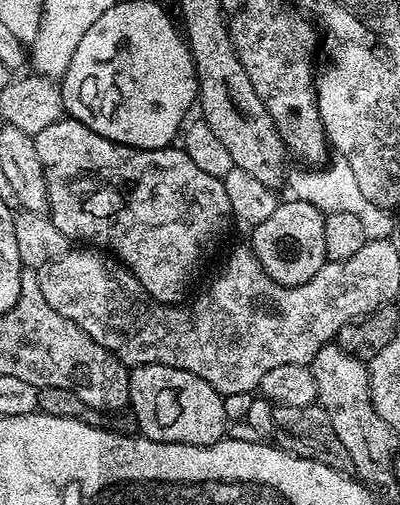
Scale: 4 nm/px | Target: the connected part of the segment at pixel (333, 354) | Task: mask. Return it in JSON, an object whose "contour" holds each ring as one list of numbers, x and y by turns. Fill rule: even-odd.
{"contour":[[334,341,325,343,308,366,316,381,317,406,328,413,328,421,332,421,336,437,348,453,353,474,368,473,368,427,384,427,384,420,378,416,370,400,369,366,352,357,352,353,340,349]]}

